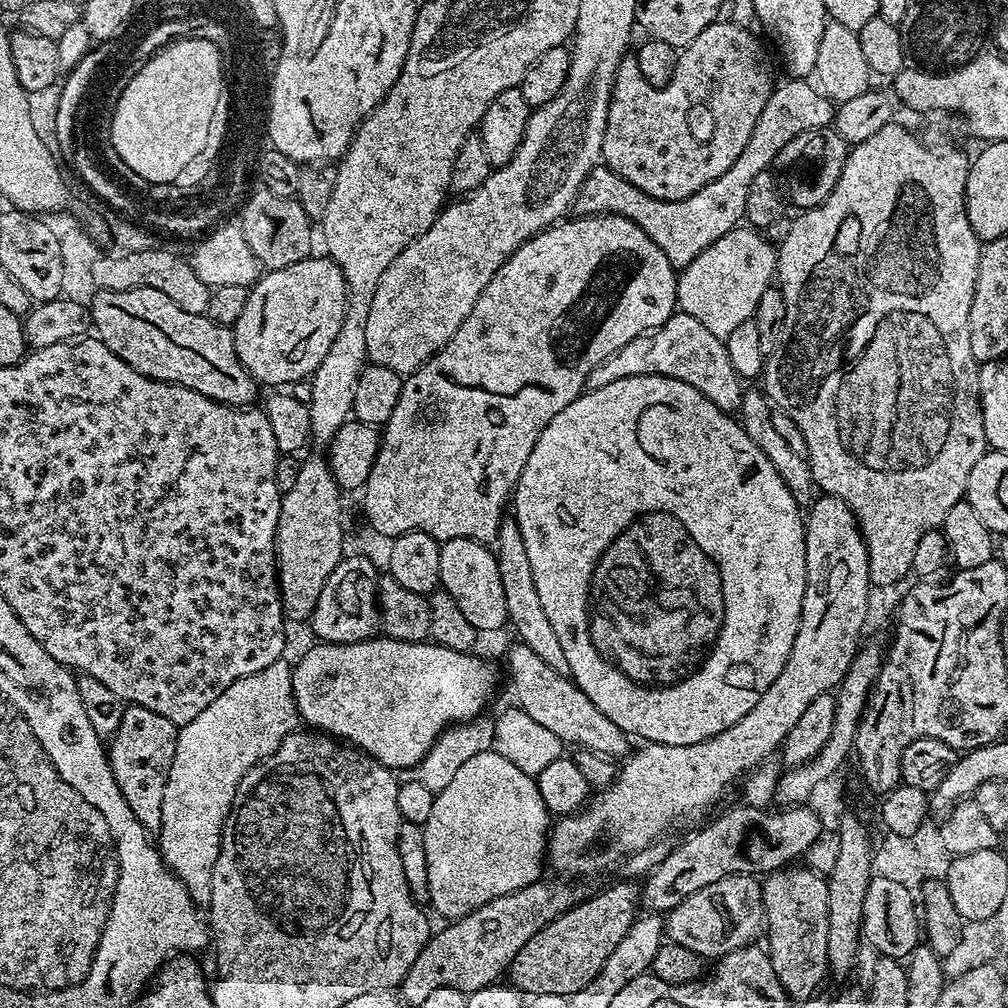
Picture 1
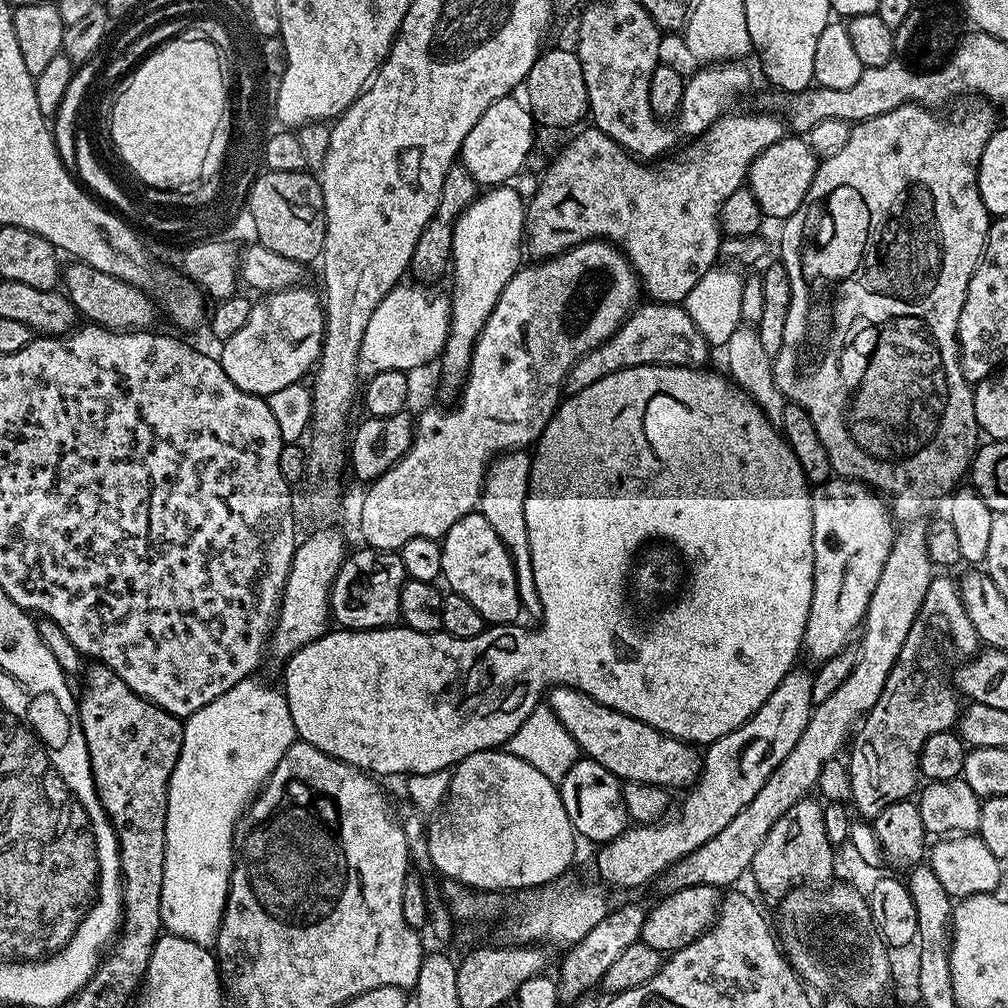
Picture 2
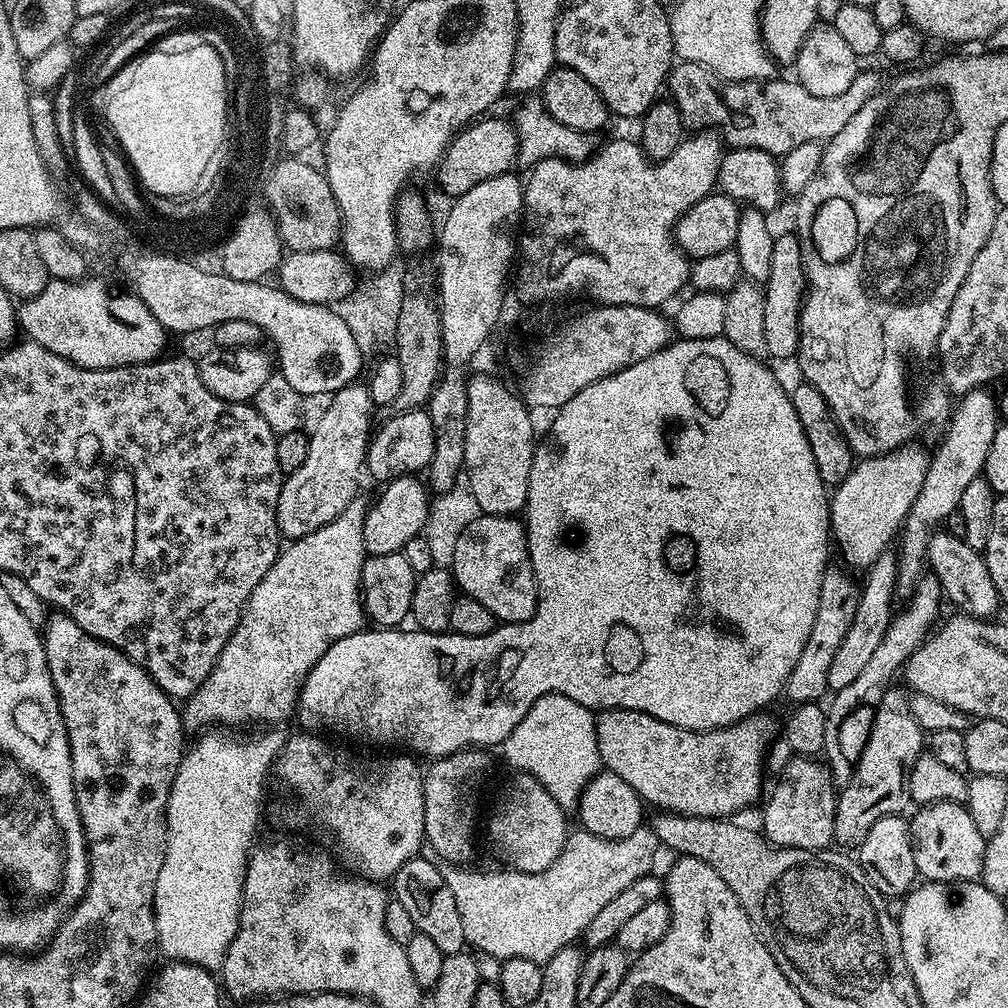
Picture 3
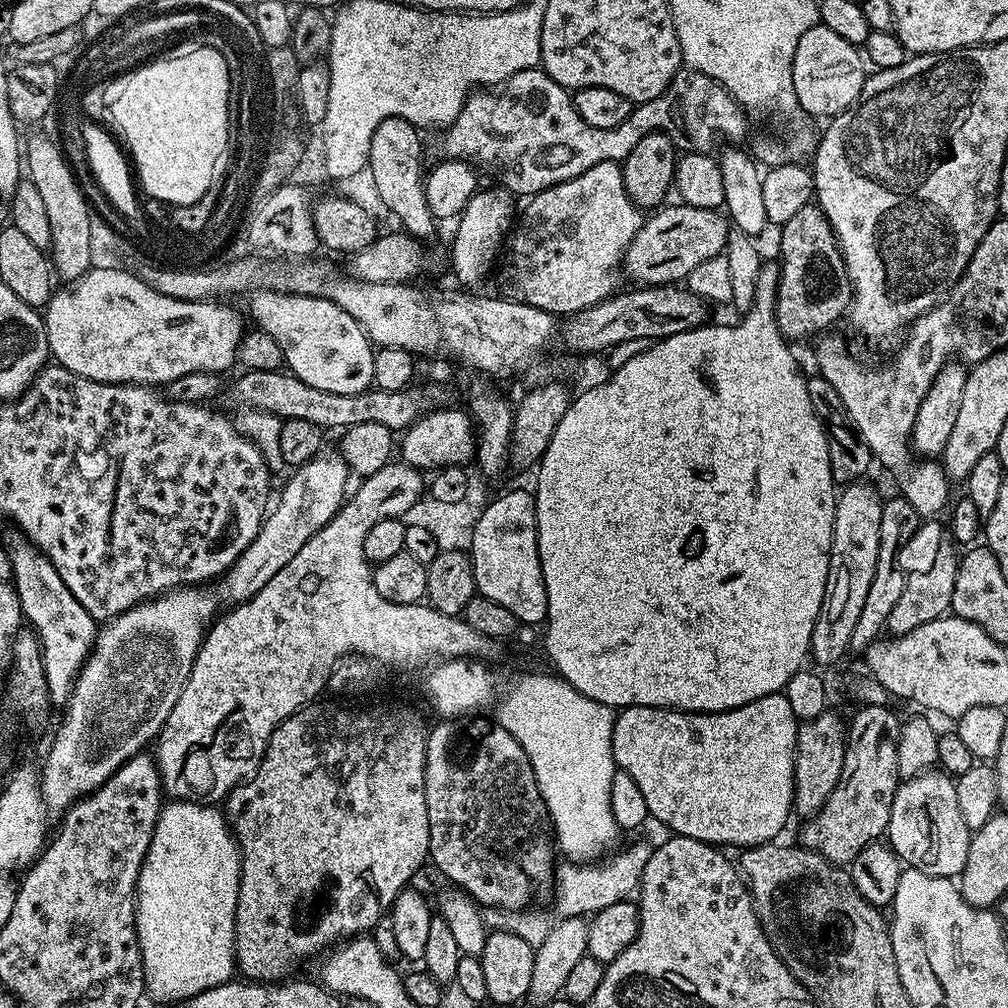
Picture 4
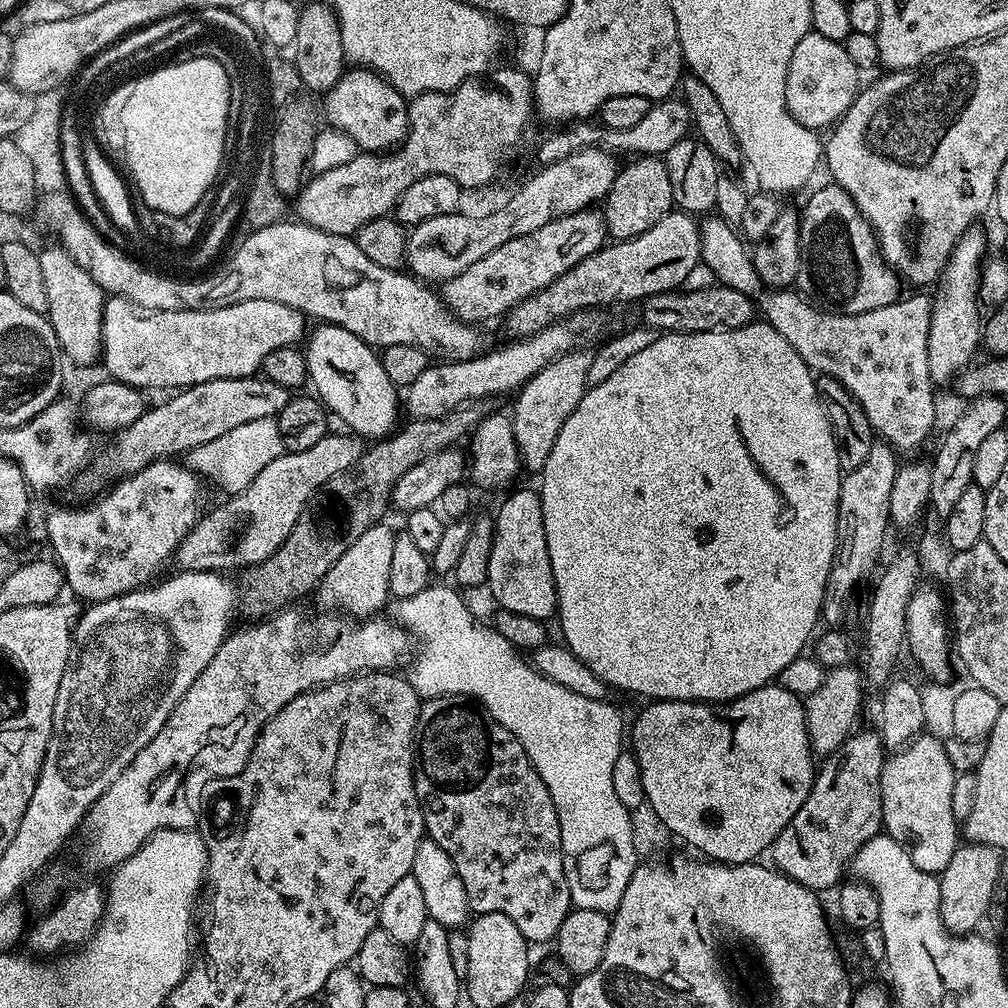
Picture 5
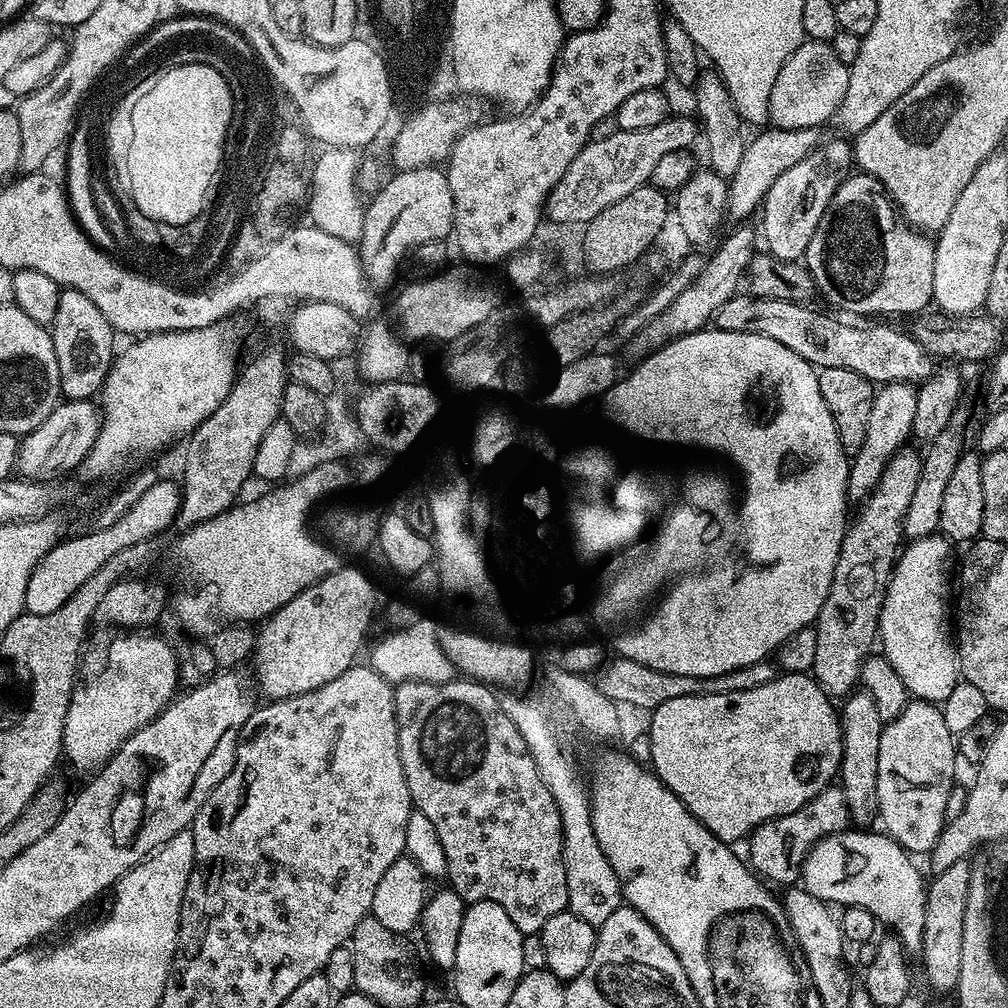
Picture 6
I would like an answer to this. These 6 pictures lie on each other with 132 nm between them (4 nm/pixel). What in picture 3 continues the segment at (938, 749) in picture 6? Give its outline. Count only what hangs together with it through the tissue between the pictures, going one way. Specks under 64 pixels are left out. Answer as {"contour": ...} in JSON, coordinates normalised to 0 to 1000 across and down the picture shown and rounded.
{"contour":[[[931,796],[930,798],[918,798],[910,806],[913,807],[907,812],[904,811],[903,813],[910,866],[918,874],[930,877],[946,878],[951,874],[971,874],[976,864],[978,830],[970,827],[970,819],[966,819],[966,812],[962,812],[960,803],[955,798]]]}

